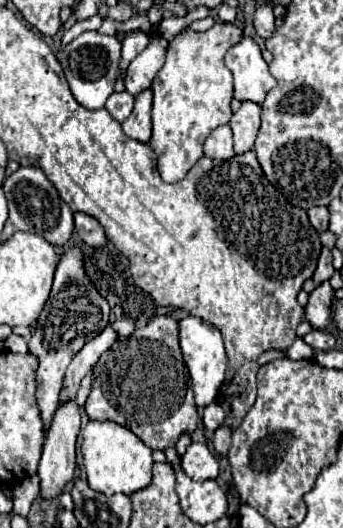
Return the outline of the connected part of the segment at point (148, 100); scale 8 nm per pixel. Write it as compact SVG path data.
M146 88L144 92L138 92L136 96L136 104L132 114L122 122L124 134L140 140L140 142L148 142L150 134L152 134L152 122L150 122L150 110L152 110L152 90Z

